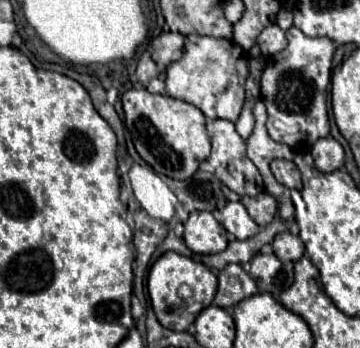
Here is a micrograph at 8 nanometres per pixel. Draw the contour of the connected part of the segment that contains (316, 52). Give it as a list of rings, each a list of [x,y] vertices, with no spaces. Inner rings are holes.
[[[290,27],[286,37],[288,47],[268,59],[262,73],[262,99],[268,109],[266,127],[274,141],[286,143],[294,151],[308,151],[320,137],[330,133],[326,97],[336,45],[334,41],[328,41],[328,37],[306,37],[296,27]],[[276,121],[290,129],[278,129],[274,125]]]

